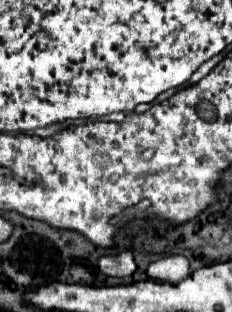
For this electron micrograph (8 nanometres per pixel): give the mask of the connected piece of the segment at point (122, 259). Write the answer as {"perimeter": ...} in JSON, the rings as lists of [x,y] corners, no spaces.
{"perimeter":[[[126,246],[124,252],[118,254],[104,254],[98,258],[98,270],[106,276],[132,276],[136,270],[136,262],[134,262],[134,252],[132,246]]]}

